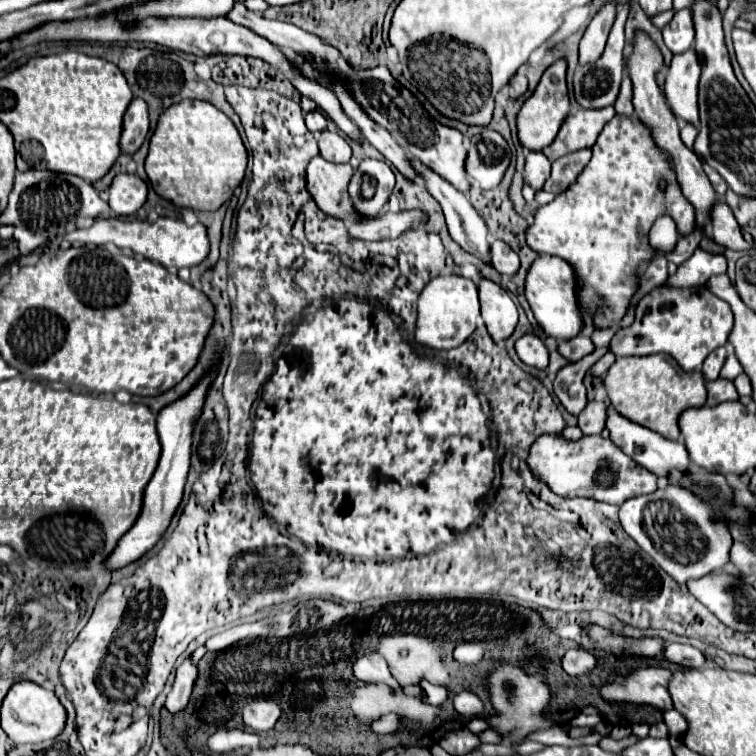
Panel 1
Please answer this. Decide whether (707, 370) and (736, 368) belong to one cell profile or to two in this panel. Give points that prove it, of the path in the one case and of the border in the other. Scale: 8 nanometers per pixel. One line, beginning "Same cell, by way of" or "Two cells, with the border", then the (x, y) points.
Two cells, with the border (720, 377), (724, 362), (726, 360), (728, 347)

